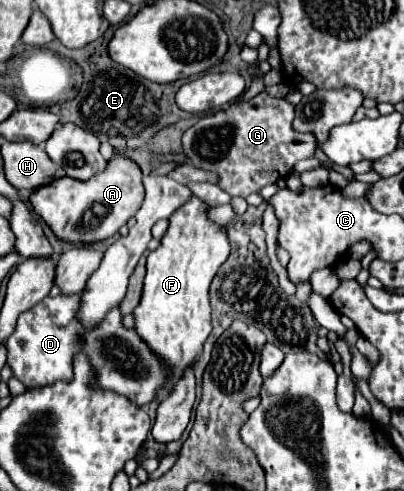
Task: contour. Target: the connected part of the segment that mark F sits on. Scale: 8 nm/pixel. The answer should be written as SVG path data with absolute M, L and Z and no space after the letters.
M191 198L185 206L181 206L171 218L169 218L169 230L161 240L161 246L147 256L147 276L143 284L143 294L139 304L133 310L135 318L135 332L143 342L147 342L149 350L167 366L169 382L175 382L183 376L187 368L191 368L203 350L203 342L211 334L211 304L209 304L209 286L215 278L219 266L229 256L229 240L227 234L221 232L221 226L213 224L207 218L207 204L203 204L199 198Z

